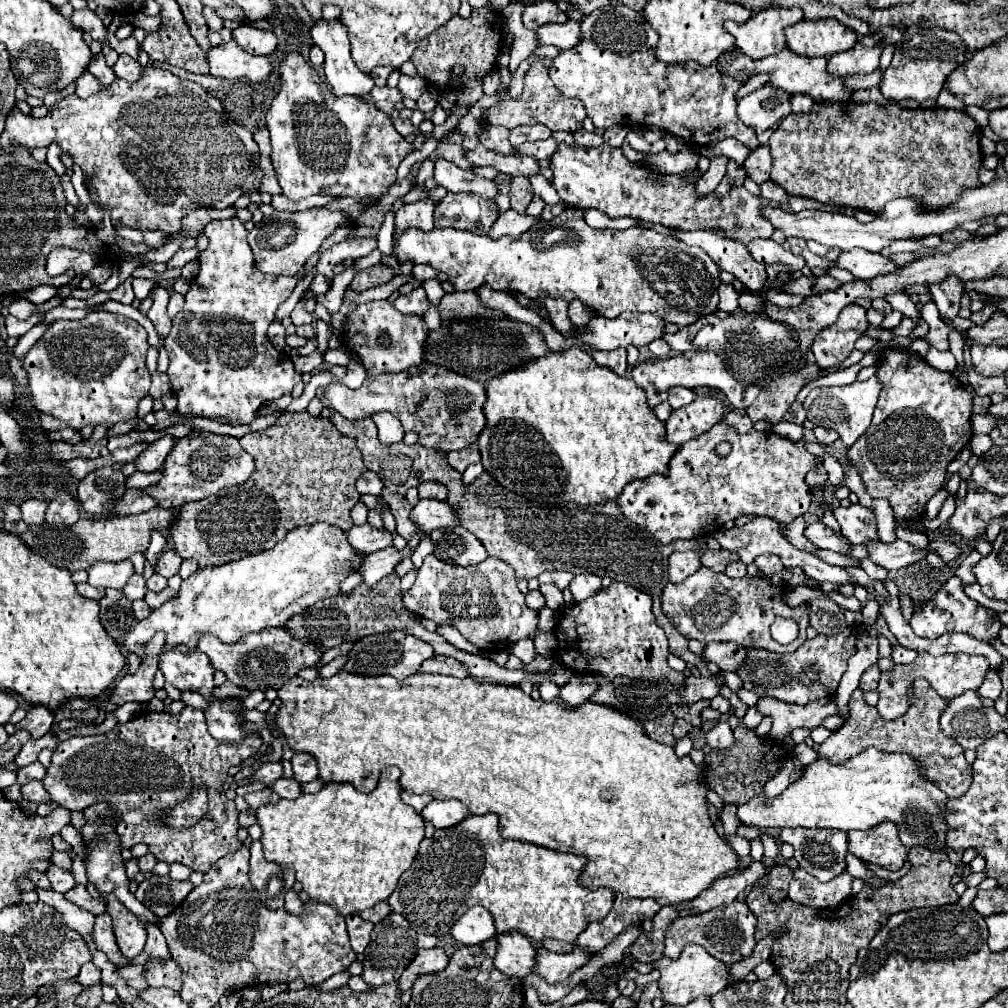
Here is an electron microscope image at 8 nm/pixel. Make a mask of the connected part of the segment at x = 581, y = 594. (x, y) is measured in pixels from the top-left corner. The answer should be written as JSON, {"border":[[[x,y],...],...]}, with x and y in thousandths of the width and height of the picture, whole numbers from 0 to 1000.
{"border":[[[578,567],[578,569],[572,569],[566,579],[564,579],[564,585],[570,593],[570,597],[576,597],[576,595],[582,595],[584,591],[588,591],[590,587],[596,585],[596,573],[590,571],[590,569],[584,569],[584,567]]]}

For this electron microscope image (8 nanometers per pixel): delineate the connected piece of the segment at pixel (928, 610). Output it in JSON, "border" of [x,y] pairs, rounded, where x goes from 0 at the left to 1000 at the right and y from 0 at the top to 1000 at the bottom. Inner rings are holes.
{"border":[[[941,573],[934,585],[930,589],[924,591],[924,595],[920,595],[916,607],[912,609],[906,609],[904,613],[904,623],[910,631],[916,631],[916,633],[932,633],[934,629],[938,627],[957,627],[969,635],[977,635],[981,637],[983,633],[987,633],[993,625],[993,617],[987,615],[983,611],[983,605],[975,603],[971,597],[963,595],[957,587],[955,587],[955,581],[953,581],[953,575],[951,573]]]}

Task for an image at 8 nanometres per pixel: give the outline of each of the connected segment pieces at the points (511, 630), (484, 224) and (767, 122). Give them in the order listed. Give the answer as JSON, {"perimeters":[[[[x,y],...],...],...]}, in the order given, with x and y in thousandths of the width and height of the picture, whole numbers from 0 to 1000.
{"perimeters":[[[[424,552],[420,556],[420,562],[414,565],[410,583],[400,589],[400,601],[422,613],[428,613],[434,619],[449,617],[467,639],[481,647],[503,645],[505,641],[509,641],[509,637],[529,629],[531,645],[535,649],[553,649],[553,633],[549,625],[535,625],[535,607],[527,605],[521,599],[521,593],[513,583],[509,563],[495,554],[483,554],[473,562],[457,563],[434,556],[432,552]]],[[[469,190],[445,192],[432,204],[432,226],[457,226],[483,232],[495,214],[489,198],[481,198]]],[[[753,87],[733,99],[733,117],[739,125],[747,127],[753,143],[761,143],[773,121],[785,113],[783,95],[769,91],[769,87]]]]}

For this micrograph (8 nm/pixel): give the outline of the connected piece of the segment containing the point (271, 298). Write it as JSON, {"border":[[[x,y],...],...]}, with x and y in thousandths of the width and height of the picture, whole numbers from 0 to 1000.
{"border":[[[237,216],[209,218],[201,232],[207,236],[207,244],[197,254],[197,272],[189,278],[189,286],[184,292],[184,304],[172,315],[170,329],[164,337],[164,345],[170,355],[166,373],[170,377],[170,387],[178,397],[176,409],[180,413],[189,411],[201,415],[221,415],[229,423],[247,423],[263,399],[289,391],[293,381],[299,379],[299,371],[293,369],[291,359],[283,355],[265,333],[265,325],[273,315],[275,304],[289,294],[295,284],[295,276],[269,274],[255,268],[253,252],[245,240],[247,230]]]}

